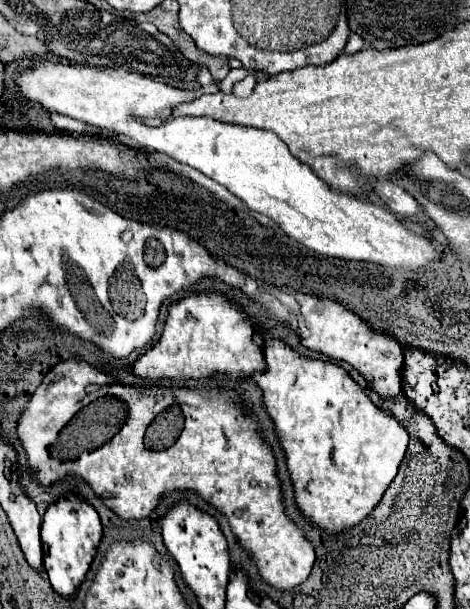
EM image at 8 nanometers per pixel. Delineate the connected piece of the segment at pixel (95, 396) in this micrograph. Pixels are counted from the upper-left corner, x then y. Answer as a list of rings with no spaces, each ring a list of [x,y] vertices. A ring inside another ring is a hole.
[[[73,357],[55,365],[45,375],[17,425],[17,435],[27,451],[27,459],[31,461],[31,471],[41,485],[55,483],[65,475],[79,475],[93,487],[103,503],[123,519],[143,519],[157,507],[159,499],[169,489],[189,487],[227,515],[233,533],[239,537],[243,547],[253,553],[263,581],[285,591],[301,585],[311,573],[315,563],[313,543],[287,515],[281,481],[277,477],[275,455],[263,441],[257,419],[245,409],[245,399],[235,391],[211,389],[209,393],[203,389],[187,387],[117,385],[109,373]],[[169,405],[179,405],[183,409],[183,433],[179,435],[177,445],[159,453],[149,451],[143,443],[145,429],[155,419],[155,415],[165,411]]]

